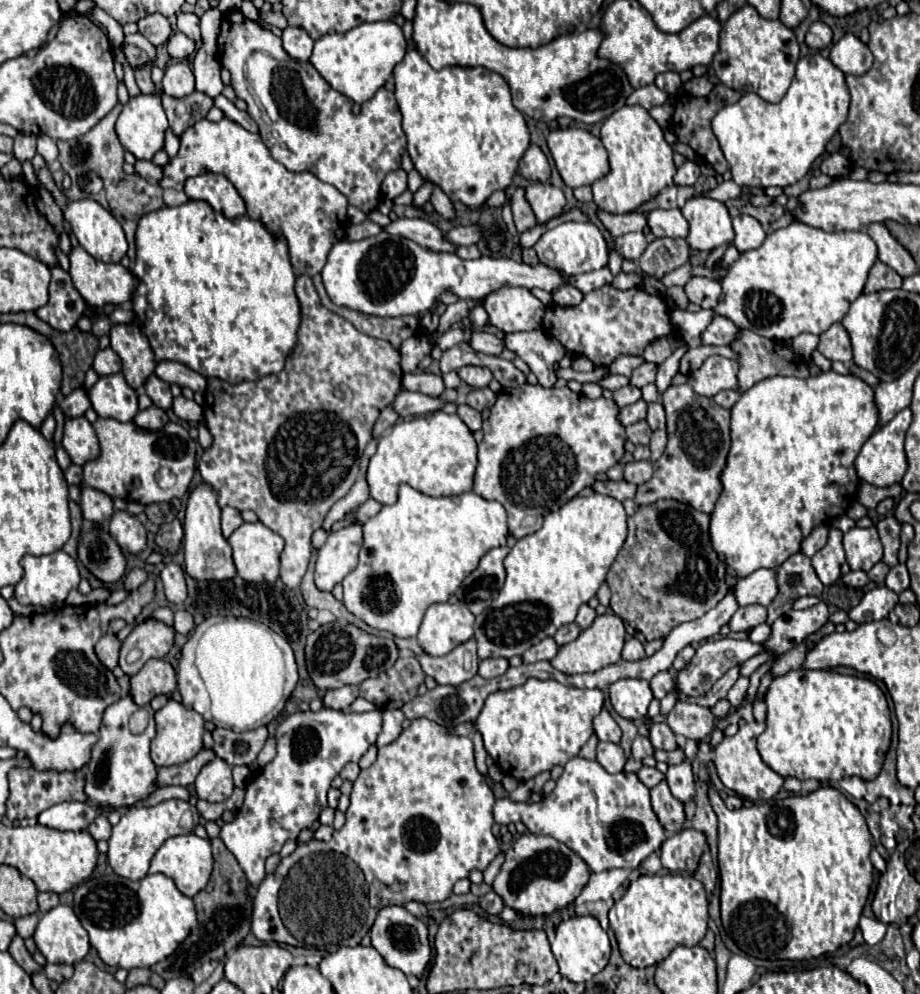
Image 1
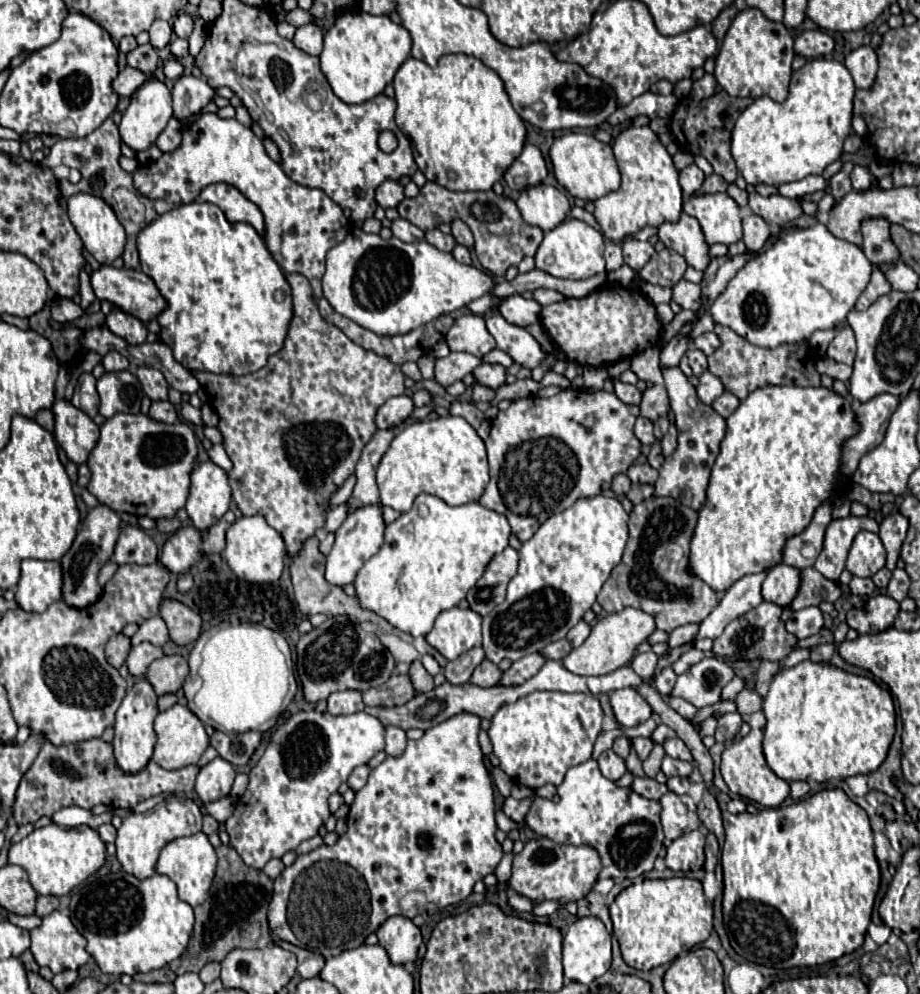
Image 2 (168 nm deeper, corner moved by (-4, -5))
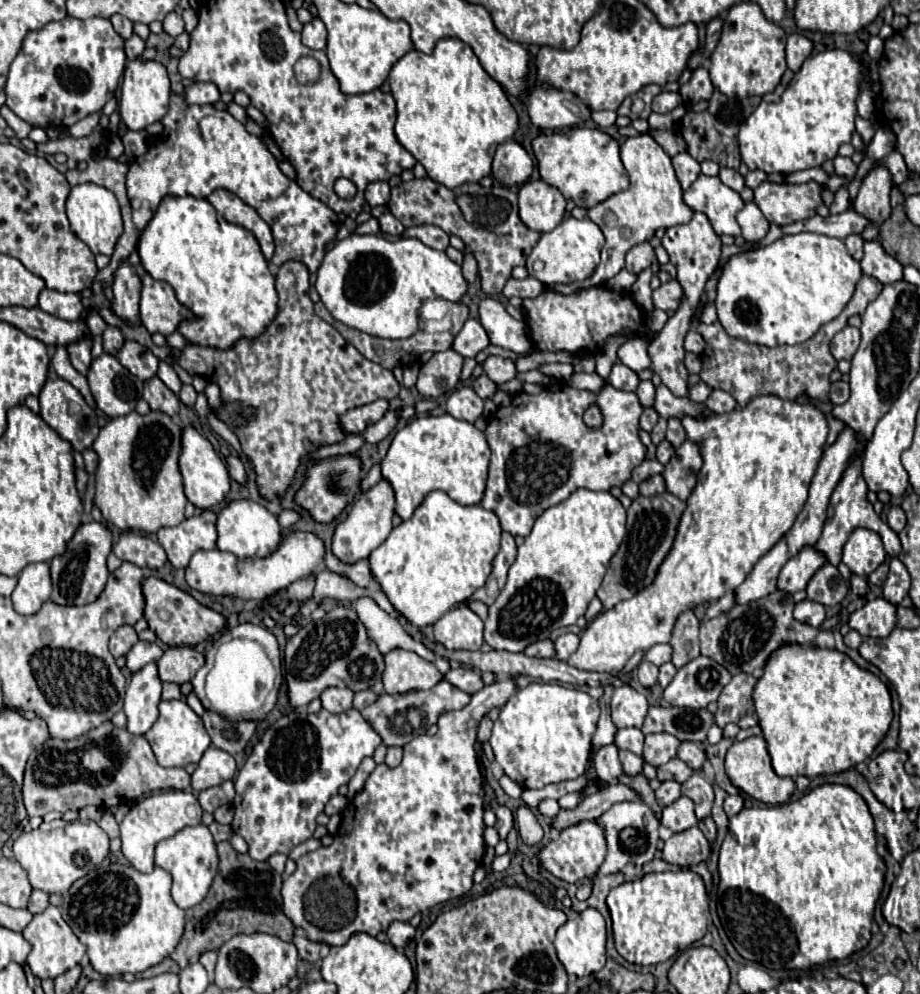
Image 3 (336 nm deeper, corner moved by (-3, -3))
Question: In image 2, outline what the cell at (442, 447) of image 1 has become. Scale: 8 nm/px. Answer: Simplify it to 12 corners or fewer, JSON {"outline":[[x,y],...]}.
{"outline":[[463,417],[405,425],[377,467],[381,505],[479,501],[483,439]]}

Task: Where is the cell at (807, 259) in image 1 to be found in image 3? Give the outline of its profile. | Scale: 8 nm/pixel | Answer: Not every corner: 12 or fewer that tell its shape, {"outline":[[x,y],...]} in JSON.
{"outline":[[786,235],[734,255],[718,321],[796,345],[840,315],[860,277],[840,239]]}

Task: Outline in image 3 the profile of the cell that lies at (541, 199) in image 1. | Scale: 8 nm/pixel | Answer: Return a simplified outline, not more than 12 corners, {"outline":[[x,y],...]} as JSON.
{"outline":[[540,179],[518,191],[526,227],[546,233],[562,221],[566,199]]}

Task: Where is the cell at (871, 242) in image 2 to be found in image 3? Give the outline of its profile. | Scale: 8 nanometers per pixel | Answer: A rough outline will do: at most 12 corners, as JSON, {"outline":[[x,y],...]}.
{"outline":[[874,167],[862,181],[854,211],[868,219],[864,241],[880,239],[890,215],[892,177]]}

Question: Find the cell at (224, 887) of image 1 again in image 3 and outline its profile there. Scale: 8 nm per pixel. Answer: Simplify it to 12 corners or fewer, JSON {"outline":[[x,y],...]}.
{"outline":[[218,843],[218,875],[186,909],[180,969],[232,935],[292,941],[282,877]]}

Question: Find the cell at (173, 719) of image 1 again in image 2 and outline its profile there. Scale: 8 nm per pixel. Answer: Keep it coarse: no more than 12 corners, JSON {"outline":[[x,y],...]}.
{"outline":[[183,705],[155,717],[153,761],[195,765],[209,747],[203,723]]}

